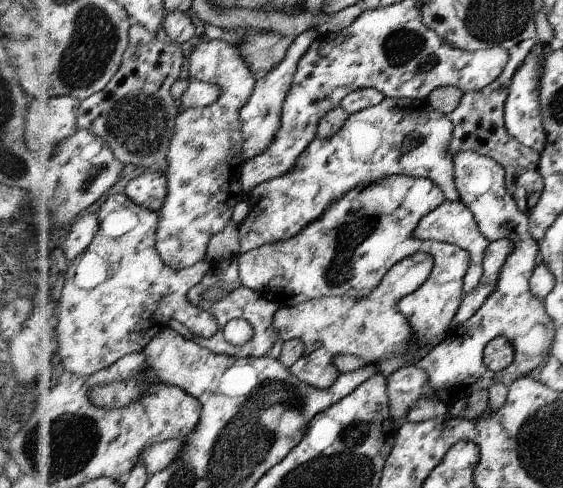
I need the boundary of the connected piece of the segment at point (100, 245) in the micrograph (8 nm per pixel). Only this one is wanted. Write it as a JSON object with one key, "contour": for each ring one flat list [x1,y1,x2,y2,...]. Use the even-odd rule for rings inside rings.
{"contour":[[117,193,101,206,101,230,85,254,68,264,56,305,60,319,58,333,60,348,57,354,59,370,75,372,79,376,91,376,100,370,117,364,127,355,144,352,158,334,169,327,171,320,186,324,196,335,214,336,219,332,218,319,202,307,191,304,189,292,210,271,213,263,199,262,185,270,175,270,166,263,158,248,158,232,162,224,161,213,139,206,129,195]]}

